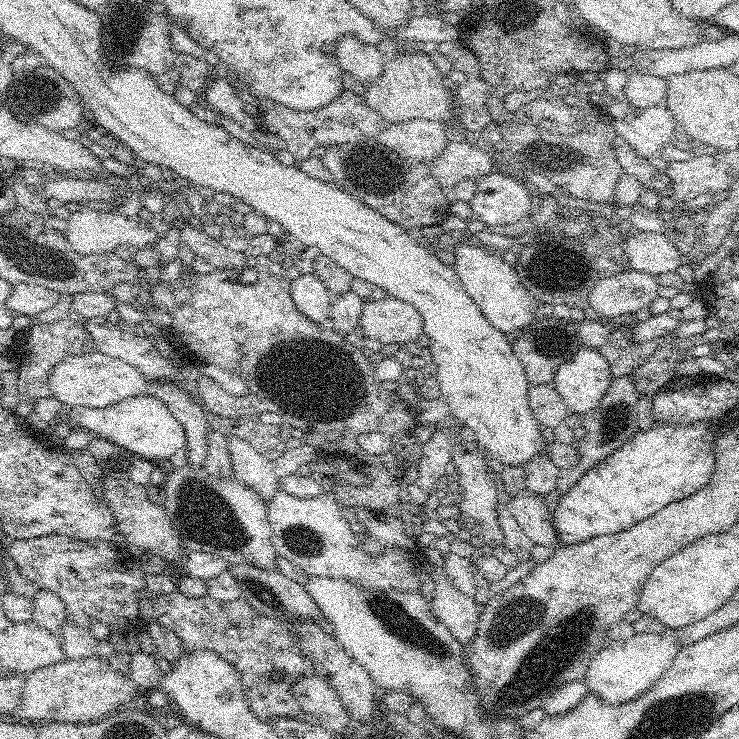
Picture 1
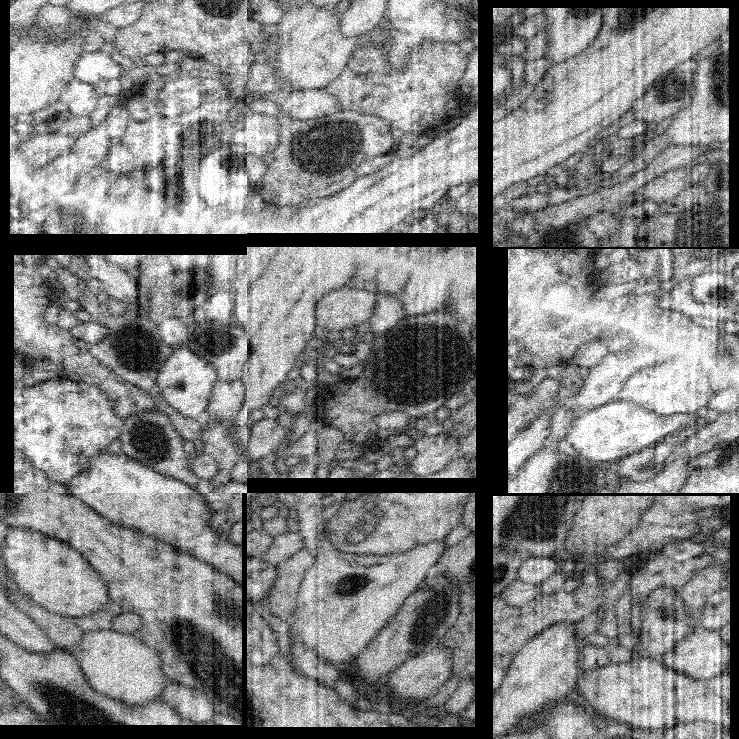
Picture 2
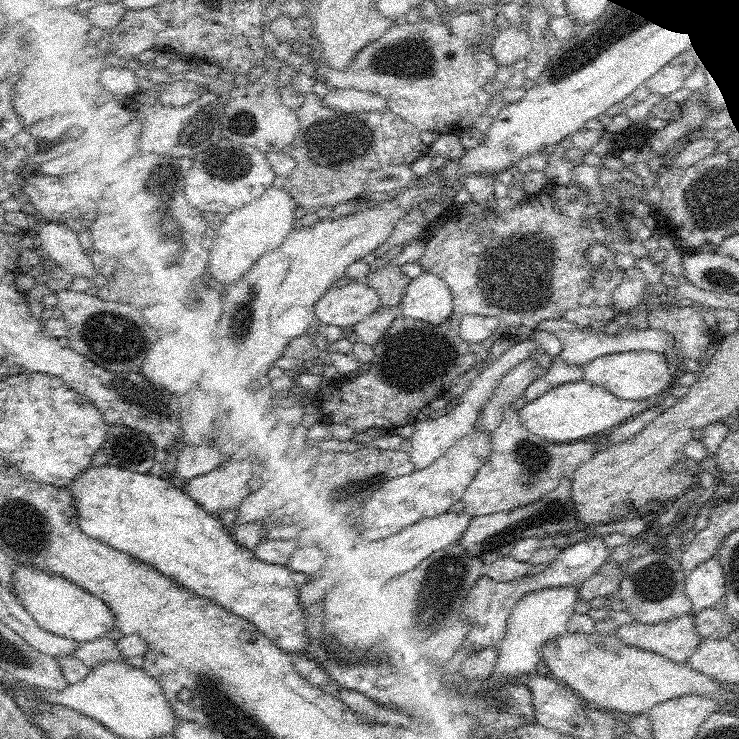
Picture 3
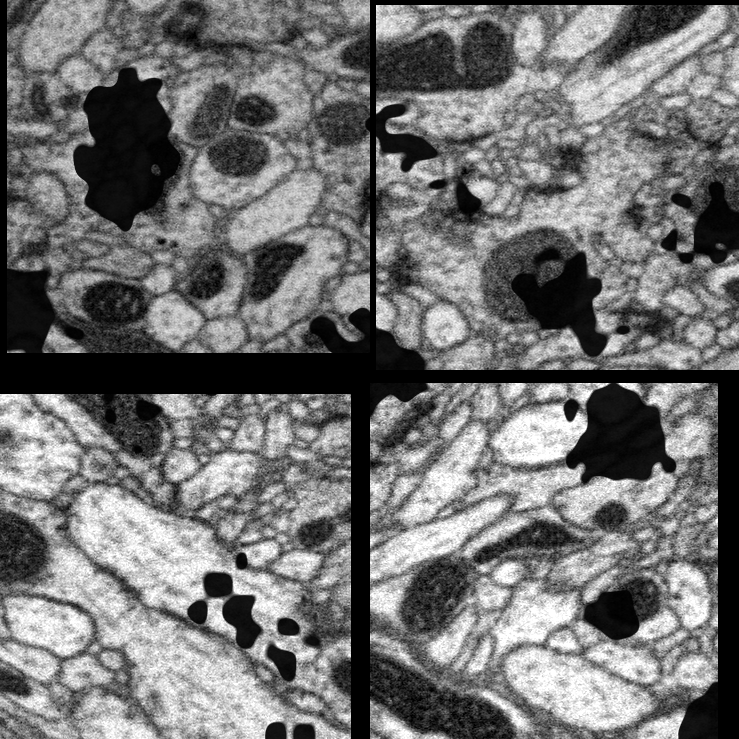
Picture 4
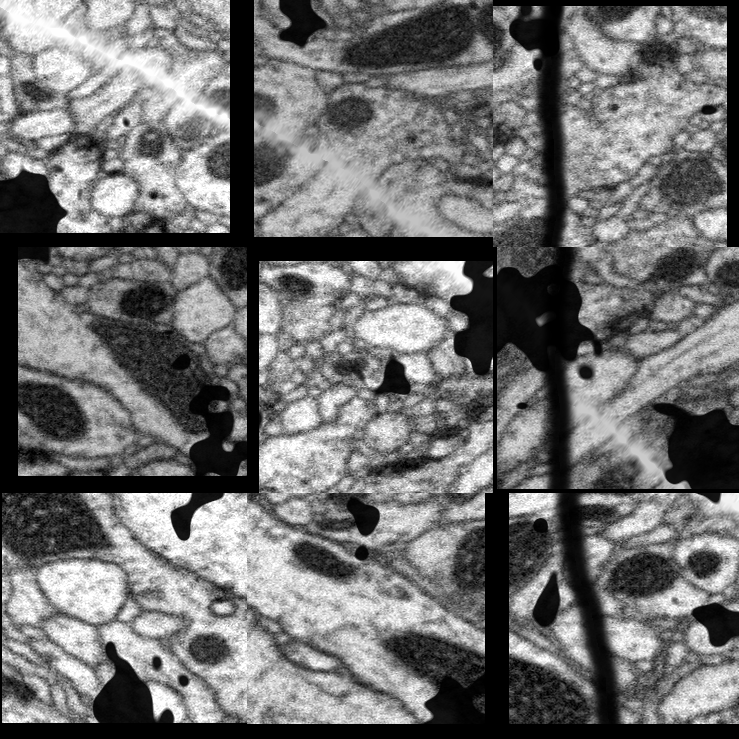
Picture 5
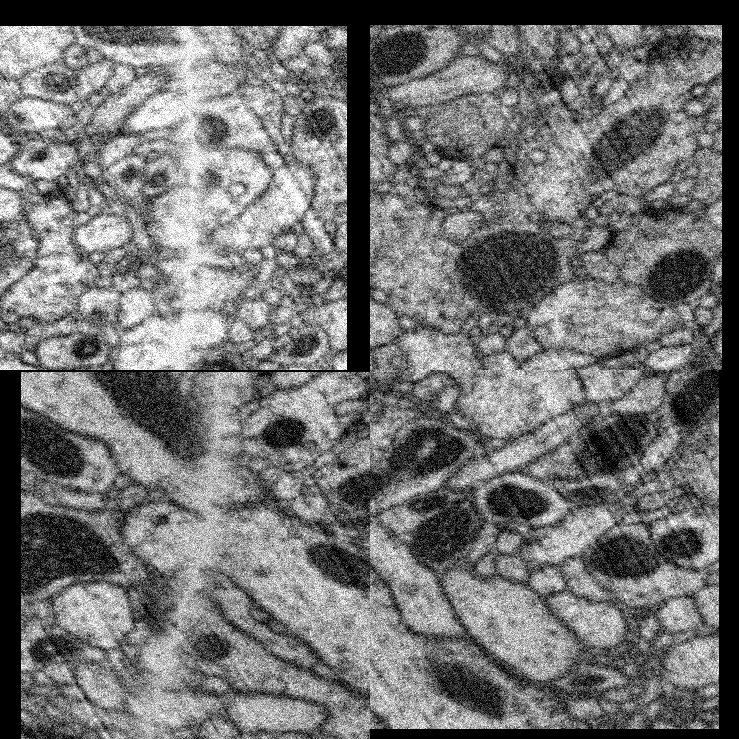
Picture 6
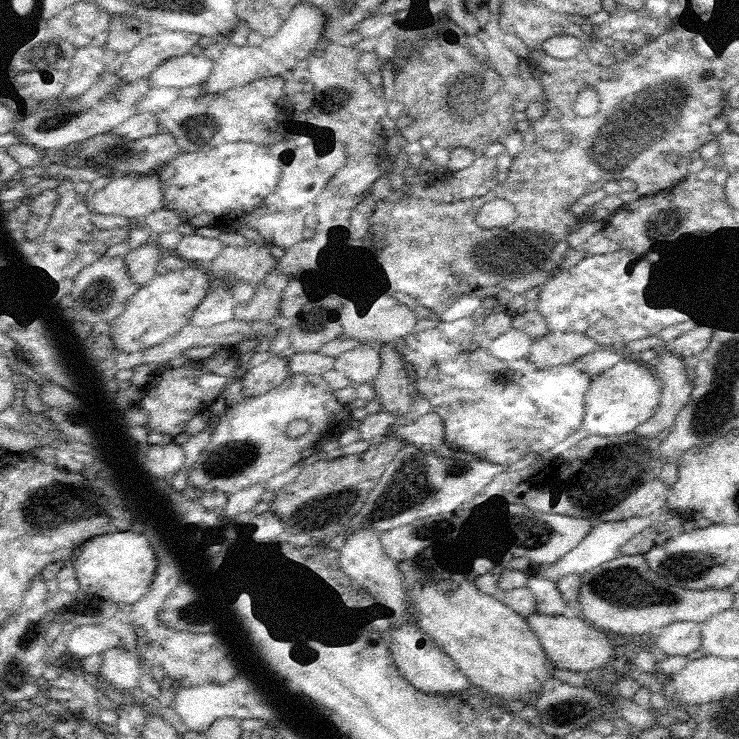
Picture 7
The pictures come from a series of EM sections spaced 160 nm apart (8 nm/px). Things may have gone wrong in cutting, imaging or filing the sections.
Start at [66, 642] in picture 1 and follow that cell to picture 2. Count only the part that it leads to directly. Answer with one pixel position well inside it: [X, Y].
[666, 623]

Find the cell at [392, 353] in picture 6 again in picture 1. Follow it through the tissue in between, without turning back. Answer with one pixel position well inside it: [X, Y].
[337, 281]

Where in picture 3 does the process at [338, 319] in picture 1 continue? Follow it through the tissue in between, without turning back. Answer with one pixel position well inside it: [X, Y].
[369, 332]

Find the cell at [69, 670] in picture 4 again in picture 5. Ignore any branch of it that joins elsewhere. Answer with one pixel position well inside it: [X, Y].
[142, 659]

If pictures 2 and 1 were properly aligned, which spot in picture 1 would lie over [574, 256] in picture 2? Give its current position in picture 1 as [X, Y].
[166, 257]

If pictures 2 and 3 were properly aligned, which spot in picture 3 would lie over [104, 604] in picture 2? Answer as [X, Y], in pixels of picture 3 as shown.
[104, 626]

